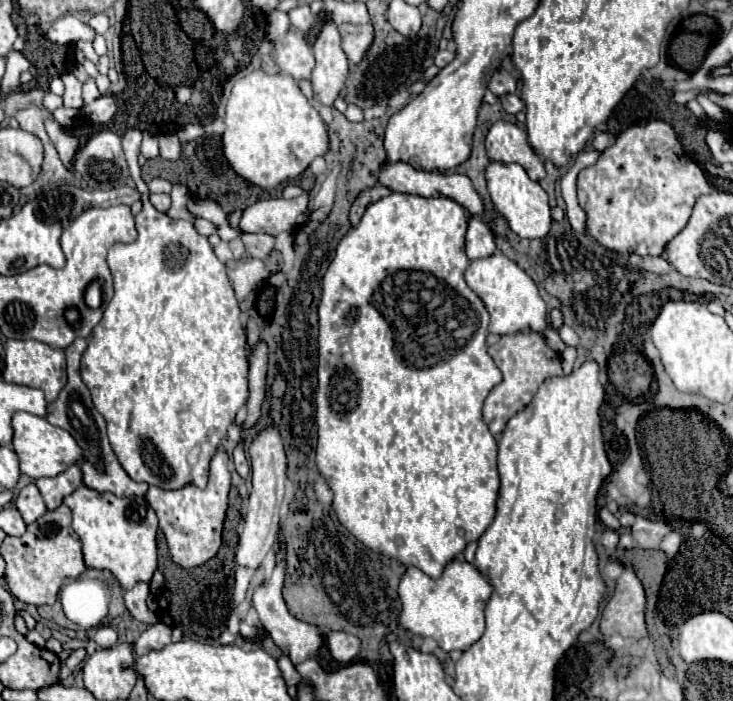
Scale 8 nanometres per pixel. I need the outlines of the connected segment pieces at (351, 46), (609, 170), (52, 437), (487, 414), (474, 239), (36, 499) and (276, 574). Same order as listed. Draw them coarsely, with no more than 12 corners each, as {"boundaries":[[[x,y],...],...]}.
{"boundaries":[[[339,25],[343,51],[361,63],[373,43],[373,25]],[[665,121],[577,179],[589,235],[663,257],[711,191]],[[31,413],[13,417],[21,473],[55,477],[83,465],[69,431]],[[539,333],[501,337],[487,353],[503,381],[485,399],[493,435],[525,409],[559,353]],[[469,217],[465,237],[467,257],[495,253],[493,233],[479,217]],[[27,485],[15,499],[15,507],[27,525],[47,513],[35,485]],[[285,549],[253,595],[253,607],[291,661],[317,655],[321,635],[299,621],[281,597]]]}

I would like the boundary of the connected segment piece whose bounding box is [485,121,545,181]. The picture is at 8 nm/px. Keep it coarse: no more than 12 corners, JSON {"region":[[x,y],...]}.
{"region":[[497,121],[487,133],[487,155],[519,163],[541,181],[545,167],[515,123]]}

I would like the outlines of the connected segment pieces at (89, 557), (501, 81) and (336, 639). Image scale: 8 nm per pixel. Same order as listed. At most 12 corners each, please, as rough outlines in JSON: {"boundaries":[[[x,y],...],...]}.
{"boundaries":[[[81,485],[65,497],[87,567],[123,589],[157,569],[145,497]],[[505,69],[493,73],[489,91],[515,93],[517,83]],[[333,631],[327,647],[335,661],[353,663],[361,641],[349,633]]]}

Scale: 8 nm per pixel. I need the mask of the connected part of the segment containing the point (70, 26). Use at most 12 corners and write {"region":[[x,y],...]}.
{"region":[[63,15],[47,29],[47,39],[69,45],[93,41],[93,29],[75,15]]}

